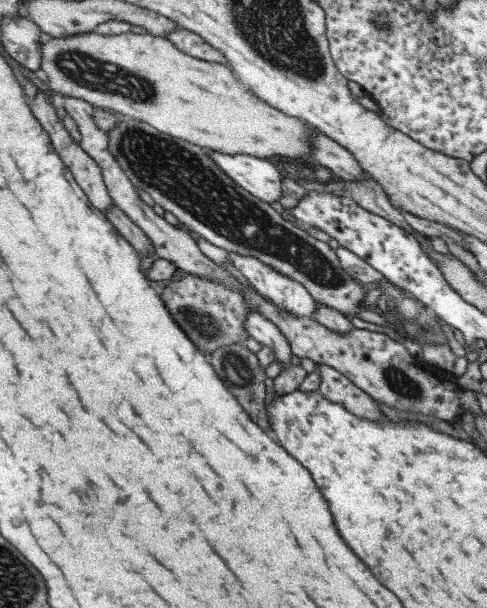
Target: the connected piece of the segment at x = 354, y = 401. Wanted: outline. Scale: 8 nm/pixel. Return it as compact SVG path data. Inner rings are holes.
M316 364L316 368L320 373L317 393L325 401L342 405L348 413L352 413L356 417L362 417L368 421L384 421L385 416L374 401L348 378L324 364Z

